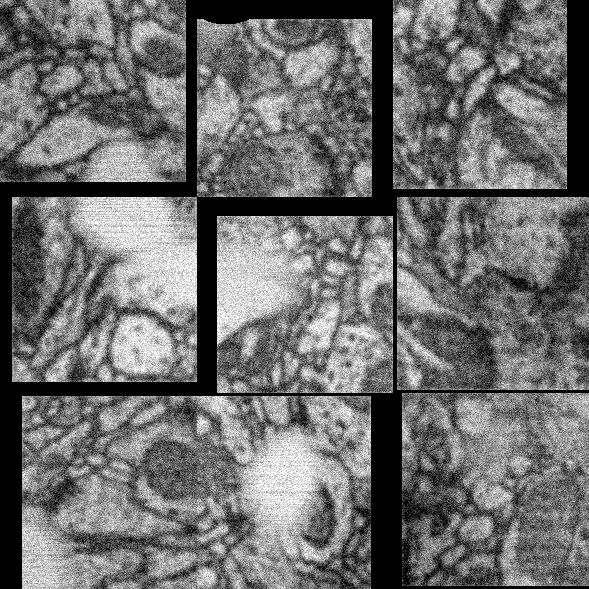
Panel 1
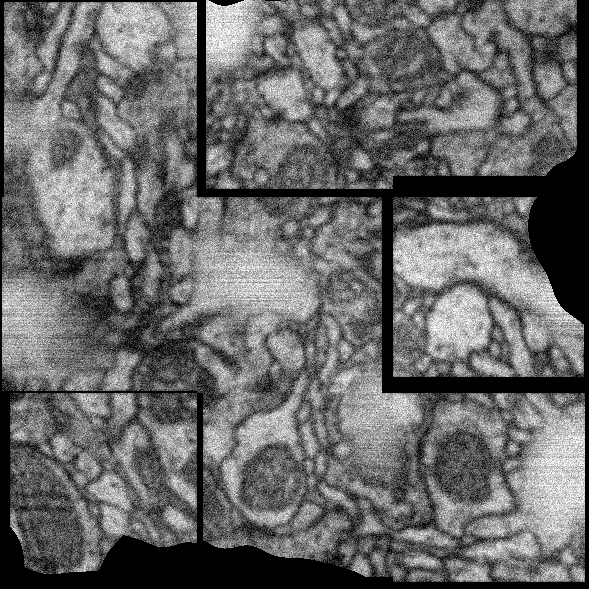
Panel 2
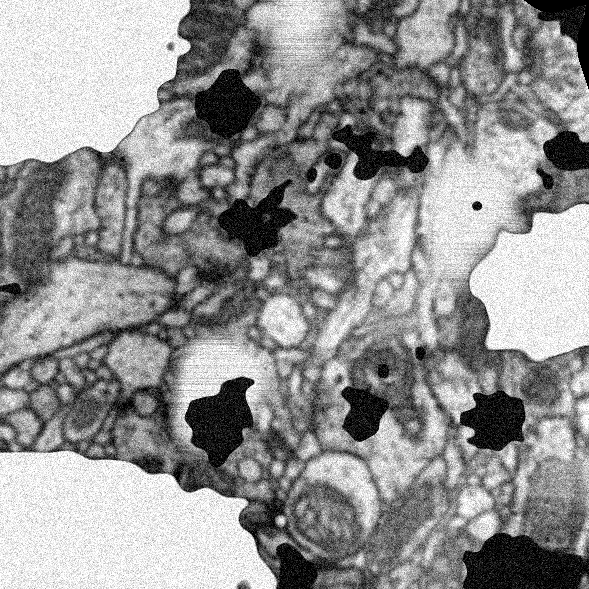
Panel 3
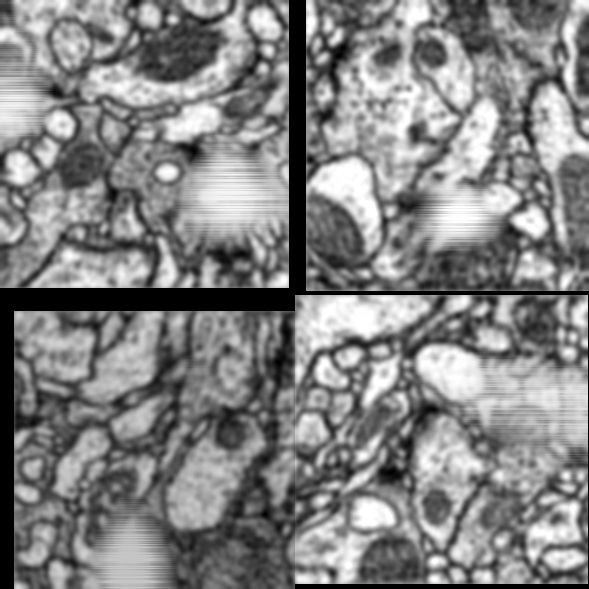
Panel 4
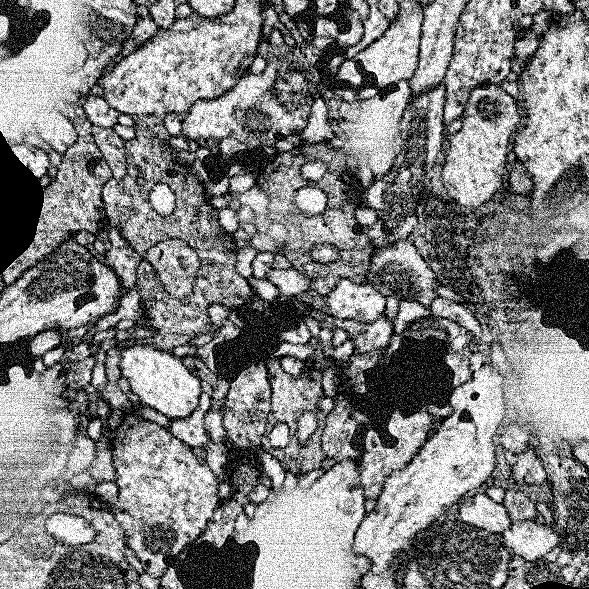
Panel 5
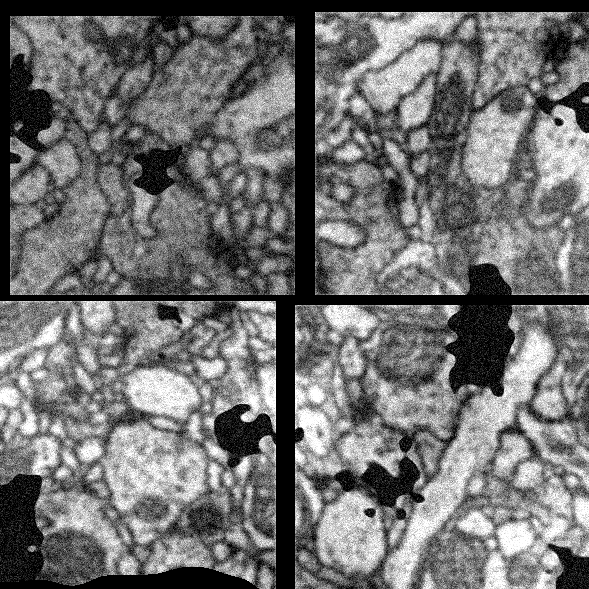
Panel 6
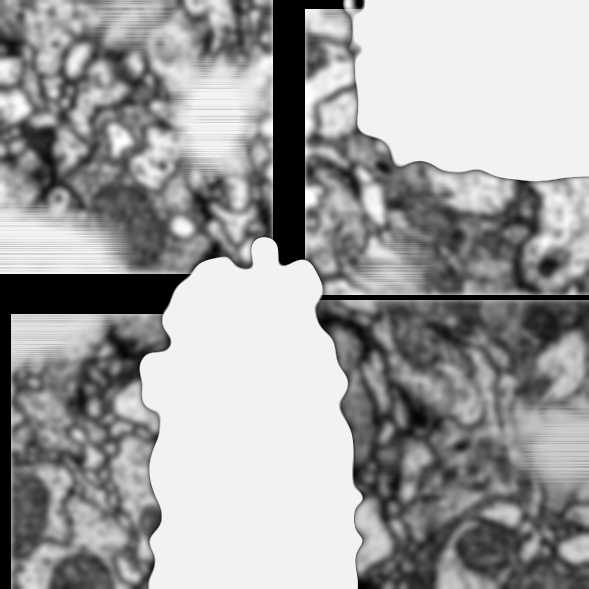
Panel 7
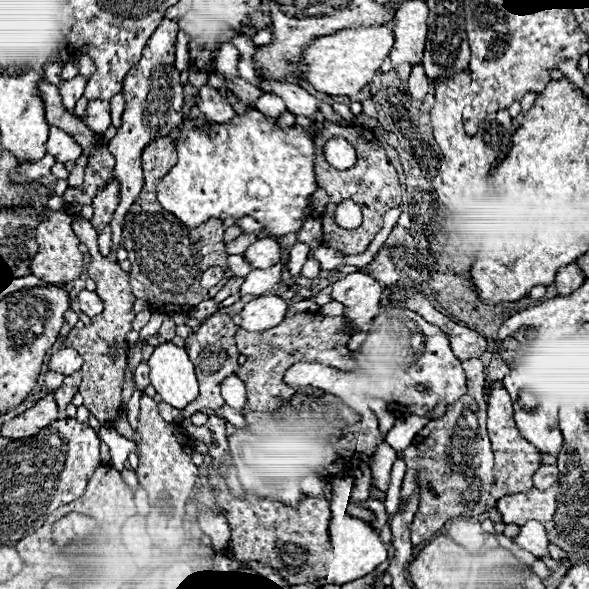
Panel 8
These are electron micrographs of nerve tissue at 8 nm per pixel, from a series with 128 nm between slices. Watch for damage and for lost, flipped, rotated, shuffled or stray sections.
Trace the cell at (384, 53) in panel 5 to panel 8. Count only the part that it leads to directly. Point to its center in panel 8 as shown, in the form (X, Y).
(340, 63)

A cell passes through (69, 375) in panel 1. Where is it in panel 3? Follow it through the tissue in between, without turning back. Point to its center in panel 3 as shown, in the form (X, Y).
(66, 367)

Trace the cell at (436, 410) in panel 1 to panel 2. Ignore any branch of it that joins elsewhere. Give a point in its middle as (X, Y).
(210, 505)

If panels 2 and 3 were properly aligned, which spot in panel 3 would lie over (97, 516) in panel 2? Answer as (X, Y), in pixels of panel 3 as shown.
(496, 526)

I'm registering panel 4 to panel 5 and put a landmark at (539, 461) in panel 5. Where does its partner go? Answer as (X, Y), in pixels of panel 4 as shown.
(541, 152)

